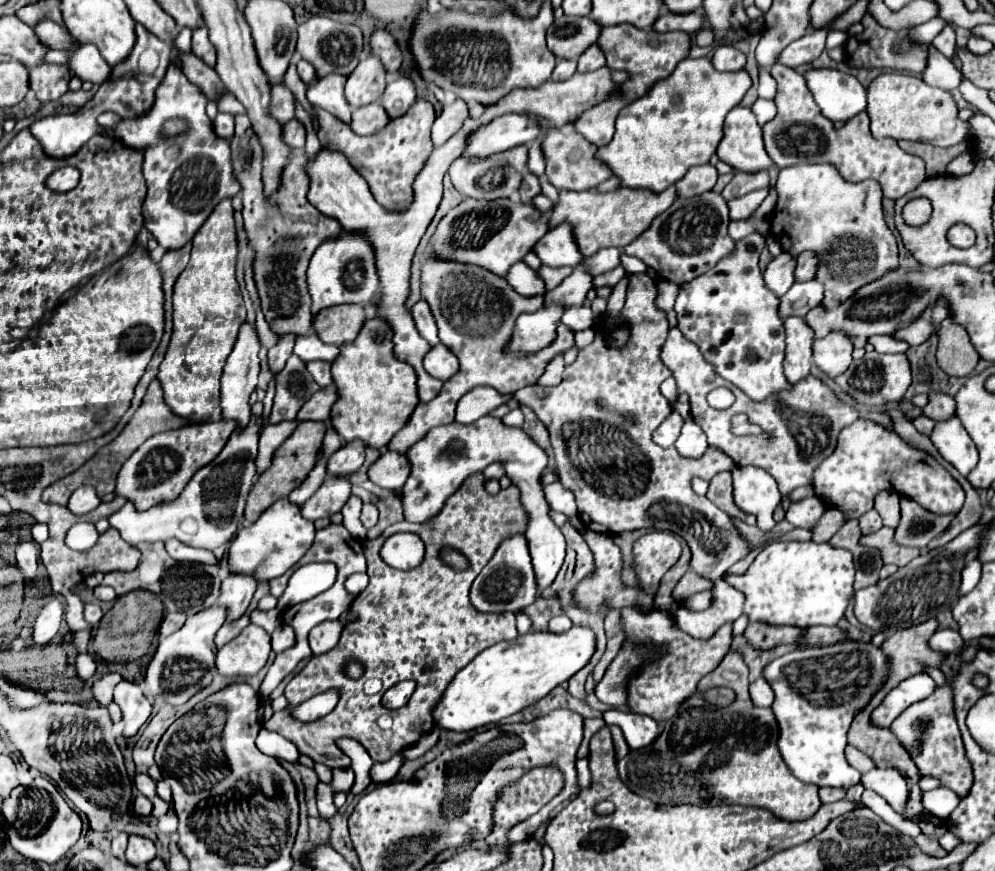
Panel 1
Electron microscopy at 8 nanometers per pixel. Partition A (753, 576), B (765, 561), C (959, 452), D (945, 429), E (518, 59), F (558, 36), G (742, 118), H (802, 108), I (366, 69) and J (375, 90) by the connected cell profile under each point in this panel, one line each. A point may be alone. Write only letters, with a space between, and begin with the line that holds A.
A B
C D
E
F
G
H
I J

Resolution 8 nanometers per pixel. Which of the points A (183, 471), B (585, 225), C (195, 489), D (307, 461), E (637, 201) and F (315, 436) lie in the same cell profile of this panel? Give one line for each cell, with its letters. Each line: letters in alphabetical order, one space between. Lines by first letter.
A
B E
C
D F

